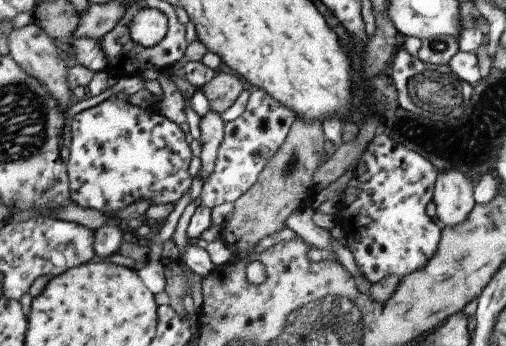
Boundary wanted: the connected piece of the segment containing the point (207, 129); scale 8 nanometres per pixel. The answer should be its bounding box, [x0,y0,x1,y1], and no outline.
[197,110,224,184]

